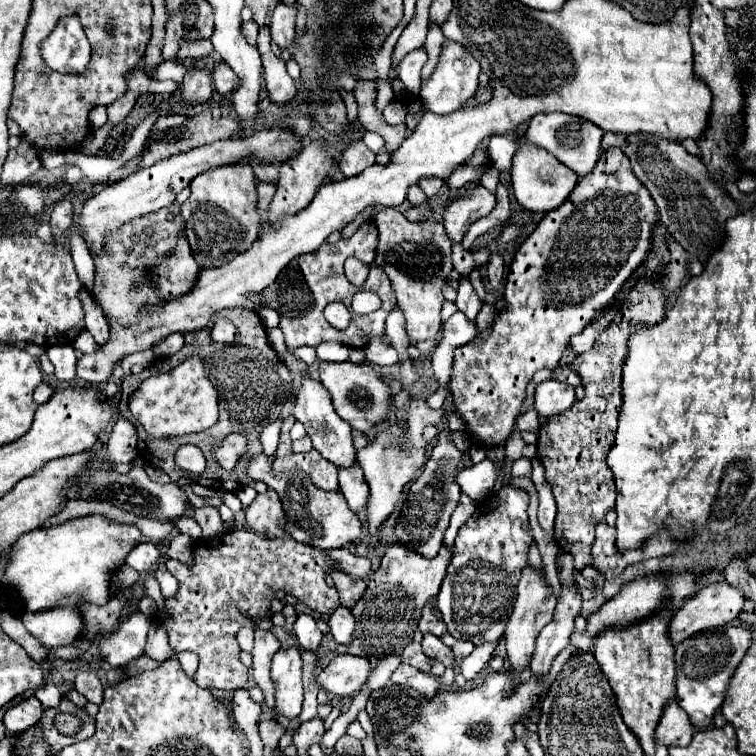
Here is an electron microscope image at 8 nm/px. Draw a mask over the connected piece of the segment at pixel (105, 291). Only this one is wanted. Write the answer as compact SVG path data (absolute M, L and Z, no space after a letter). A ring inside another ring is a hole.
M169 205L155 213L137 217L131 223L125 223L119 231L111 233L111 239L107 241L107 249L95 257L93 299L103 309L105 315L115 317L123 325L129 325L129 323L135 323L137 309L141 305L163 303L153 289L147 289L147 285L135 287L135 281L141 279L155 263L159 263L163 253L171 253L171 249L175 247L177 235L183 229L185 229L185 221L179 213L179 207Z

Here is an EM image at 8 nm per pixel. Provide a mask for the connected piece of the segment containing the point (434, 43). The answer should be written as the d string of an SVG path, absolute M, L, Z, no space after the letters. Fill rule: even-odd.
M431 25L429 27L429 35L427 35L427 41L425 41L425 51L429 55L425 67L421 69L421 81L425 81L437 67L437 61L439 61L439 55L441 55L441 47L445 43L445 35L441 33L441 29L437 25Z

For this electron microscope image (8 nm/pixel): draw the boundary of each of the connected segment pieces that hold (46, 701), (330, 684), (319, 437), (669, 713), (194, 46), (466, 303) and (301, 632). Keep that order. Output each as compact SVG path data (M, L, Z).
M47 683L47 685L41 685L37 691L35 691L35 697L41 701L43 707L57 707L59 701L61 701L61 693L55 685Z
M337 655L319 671L317 683L323 691L337 697L355 695L369 677L369 661L365 657Z
M303 375L303 387L299 391L299 397L295 401L295 409L293 409L293 417L297 421L301 421L307 429L307 435L313 441L313 447L333 465L347 469L355 465L355 447L353 447L353 439L351 439L351 427L335 413L331 399L327 397L327 391L323 389L323 385L319 381L309 379L309 375Z
M669 699L669 703L665 705L665 711L659 719L659 725L657 725L657 731L655 731L655 737L659 743L663 745L681 745L685 747L691 737L693 737L693 727L691 727L691 721L687 719L687 713L679 707L677 699Z
M205 39L205 41L193 41L193 43L181 43L179 47L179 57L191 57L191 59L201 59L205 55L213 53L213 43L211 39Z
M461 275L459 281L461 281L461 285L459 285L459 291L457 291L459 295L457 295L455 305L457 305L457 309L463 311L471 321L475 321L475 317L477 317L477 313L481 311L483 303L481 303L479 295L475 293L475 289L473 289L473 285L471 285L471 281L469 281L467 275Z
M301 613L297 617L295 635L297 635L299 645L307 651L317 651L317 647L321 643L321 637L323 637L323 633L317 629L317 623L315 623L313 615L307 615L307 613Z

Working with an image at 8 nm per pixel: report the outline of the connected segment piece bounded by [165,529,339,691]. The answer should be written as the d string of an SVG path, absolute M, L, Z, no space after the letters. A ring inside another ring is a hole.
M233 529L231 533L211 539L199 539L193 545L193 567L175 559L167 561L167 569L177 577L179 591L173 599L165 599L169 613L167 633L175 653L193 651L199 655L197 685L207 689L237 691L247 687L249 669L241 663L241 647L237 633L241 627L255 627L255 621L269 611L275 591L293 593L301 603L331 613L339 607L335 587L327 585L325 573L333 569L323 551L297 543L291 535L269 539L249 529Z

